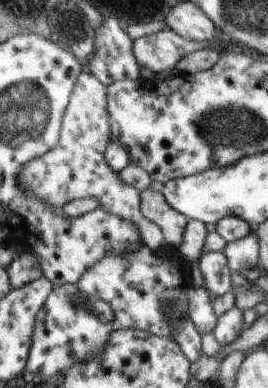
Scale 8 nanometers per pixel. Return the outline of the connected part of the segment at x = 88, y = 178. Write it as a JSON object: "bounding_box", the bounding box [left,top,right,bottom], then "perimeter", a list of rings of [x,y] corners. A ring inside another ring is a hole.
{"bounding_box":[20,70,165,252],"perimeter":[[[86,70],[81,71],[76,77],[75,87],[68,109],[62,117],[62,132],[60,143],[51,152],[32,160],[24,166],[20,174],[20,180],[28,192],[37,194],[47,204],[62,207],[72,199],[85,199],[85,197],[97,197],[99,207],[125,218],[136,225],[139,237],[143,244],[153,252],[165,249],[162,233],[149,219],[140,212],[139,191],[116,176],[116,173],[108,166],[104,157],[104,149],[110,139],[111,119],[107,110],[107,87],[93,74]]]}

